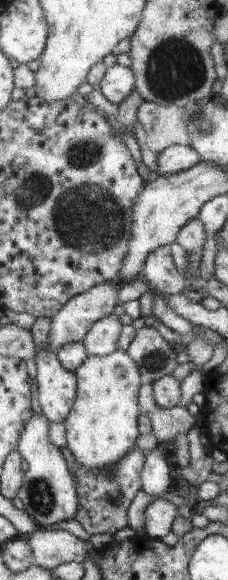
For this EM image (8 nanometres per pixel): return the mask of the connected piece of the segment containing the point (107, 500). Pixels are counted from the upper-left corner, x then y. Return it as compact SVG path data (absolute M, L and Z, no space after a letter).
M69 446L63 449L63 453L71 464L72 472L77 477L80 495L80 508L76 518L78 522L91 535L115 535L116 532L128 528L131 506L143 490L143 472L147 468L148 453L136 447L127 454L127 457L115 462L115 465L105 466L101 469L89 469L83 465Z

